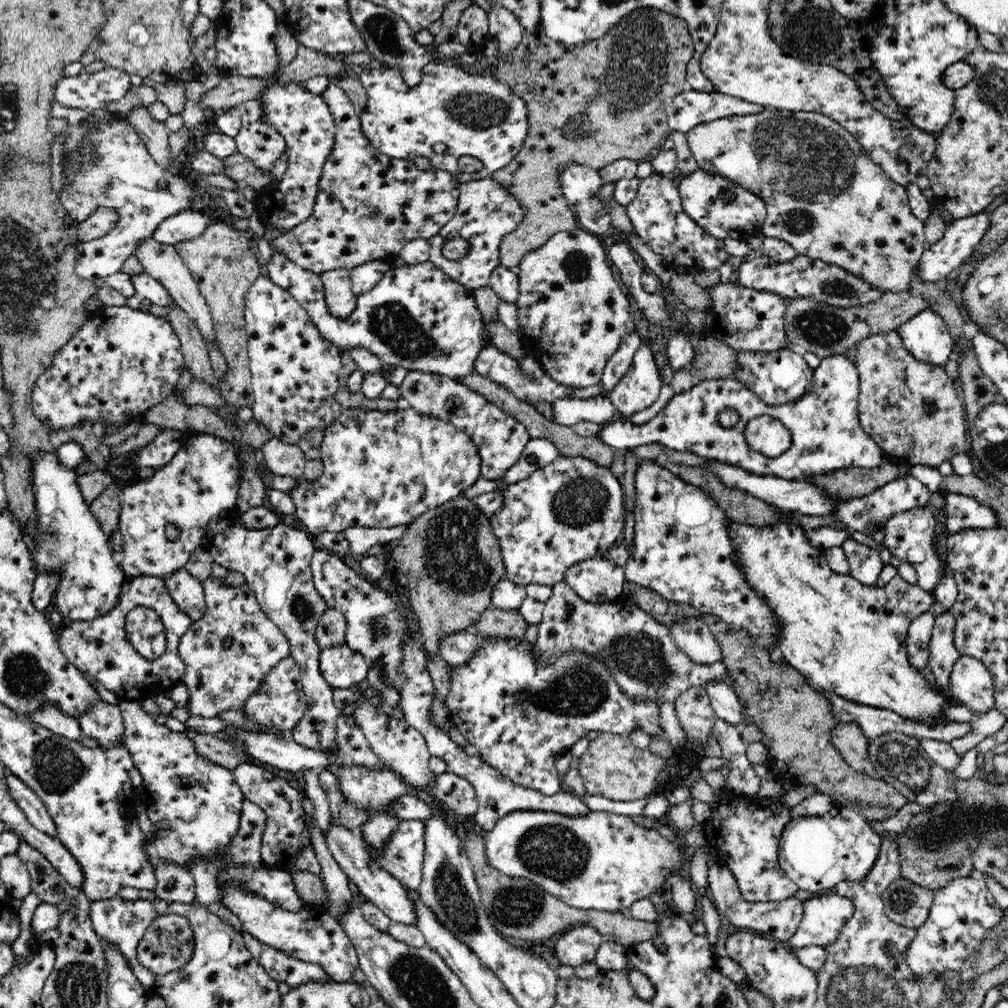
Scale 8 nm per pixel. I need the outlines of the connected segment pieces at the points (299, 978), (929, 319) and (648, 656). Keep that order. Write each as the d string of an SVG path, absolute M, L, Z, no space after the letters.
M245 930L241 934L244 939L246 948L252 953L252 957L263 966L266 973L278 983L283 982L288 984L290 988L300 987L301 984L306 984L311 981L330 983L331 978L318 964L311 964L310 962L303 962L294 957L284 954L281 950L274 948L268 944L260 942L257 938L254 938L251 934L248 934Z
M930 308L909 318L897 332L906 350L926 364L943 367L952 354L954 344L947 324Z
M562 581L553 586L553 593L544 602L543 618L539 623L538 639L533 646L533 653L537 664L548 666L556 662L562 654L570 654L574 650L585 652L590 656L599 658L611 672L621 691L627 694L634 702L644 702L646 698L659 704L658 698L663 702L675 704L680 693L694 686L706 687L710 682L725 682L729 679L729 672L722 660L709 665L694 662L685 652L676 645L671 635L671 628L656 621L644 609L630 603L626 596L620 595L618 599L606 603L590 603L584 601L572 590L572 587Z

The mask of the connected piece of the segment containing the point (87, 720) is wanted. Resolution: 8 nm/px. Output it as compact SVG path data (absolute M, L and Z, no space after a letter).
M102 700L94 702L86 714L78 716L77 721L84 736L94 738L100 748L118 746L125 734L121 708Z

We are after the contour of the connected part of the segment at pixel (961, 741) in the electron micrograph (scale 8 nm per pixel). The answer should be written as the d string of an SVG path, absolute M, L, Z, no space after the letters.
M996 706L987 710L985 713L980 713L974 717L970 722L971 729L969 733L966 733L960 738L955 738L952 742L949 742L954 748L954 751L962 758L965 752L968 752L970 748L974 748L977 744L980 744L984 738L998 732L1006 724L1007 716L1004 716Z

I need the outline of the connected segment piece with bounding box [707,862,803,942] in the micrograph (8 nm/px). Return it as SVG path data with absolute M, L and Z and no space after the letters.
M722 862L710 864L707 874L708 892L711 893L718 914L726 916L734 926L742 930L751 930L757 934L763 934L779 942L789 940L798 930L803 917L802 900L794 896L778 902L748 902L743 899L732 871Z

